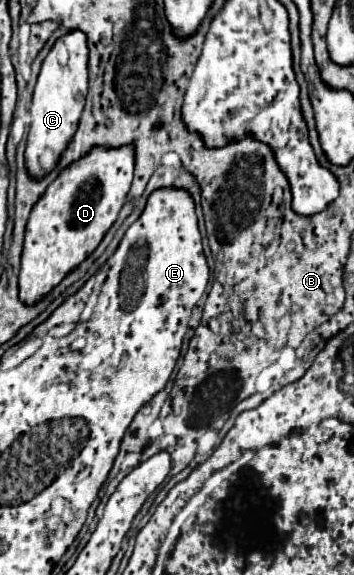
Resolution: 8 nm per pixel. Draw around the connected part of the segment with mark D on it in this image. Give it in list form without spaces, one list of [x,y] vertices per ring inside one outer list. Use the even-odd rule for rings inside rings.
[[[134,144],[120,148],[90,148],[80,160],[66,166],[34,204],[24,238],[20,266],[20,300],[34,304],[46,296],[72,268],[76,268],[100,244],[106,230],[118,218],[134,174]]]

